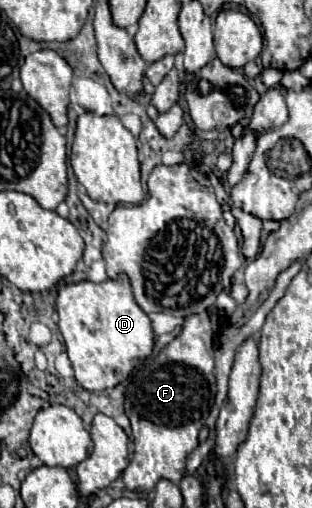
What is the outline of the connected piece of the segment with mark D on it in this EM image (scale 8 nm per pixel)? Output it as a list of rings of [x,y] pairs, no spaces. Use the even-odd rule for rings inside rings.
[[[127,275],[103,283],[71,283],[59,289],[57,297],[59,331],[65,339],[67,355],[75,369],[77,383],[91,391],[103,391],[125,381],[131,371],[151,357],[153,327],[149,315],[135,303]]]

